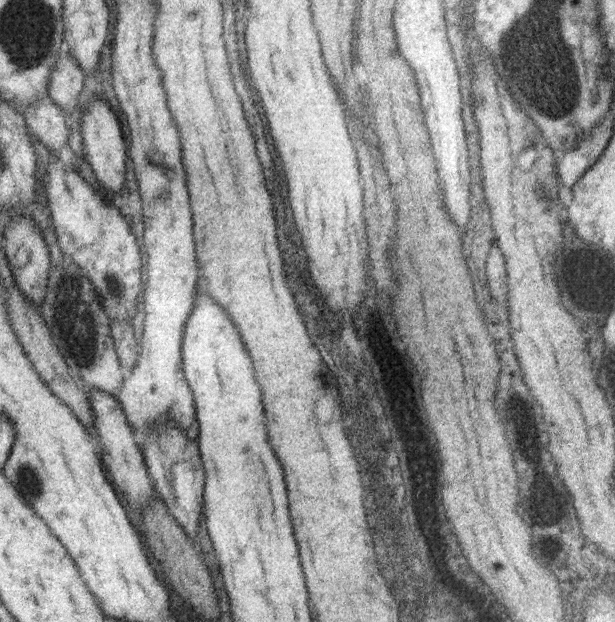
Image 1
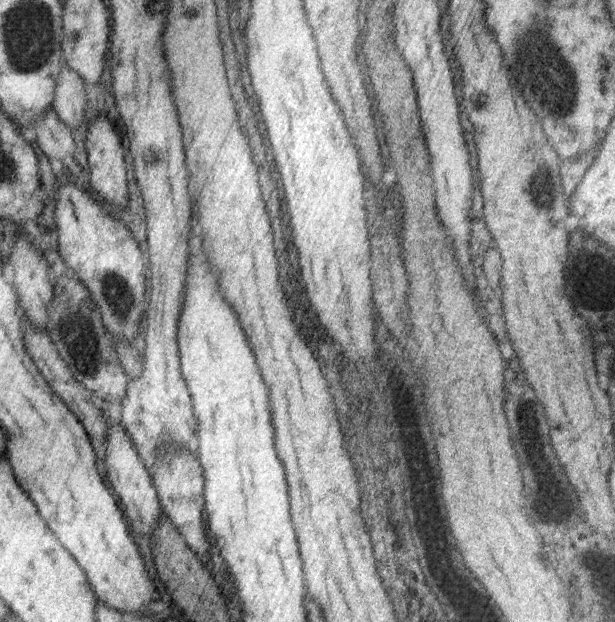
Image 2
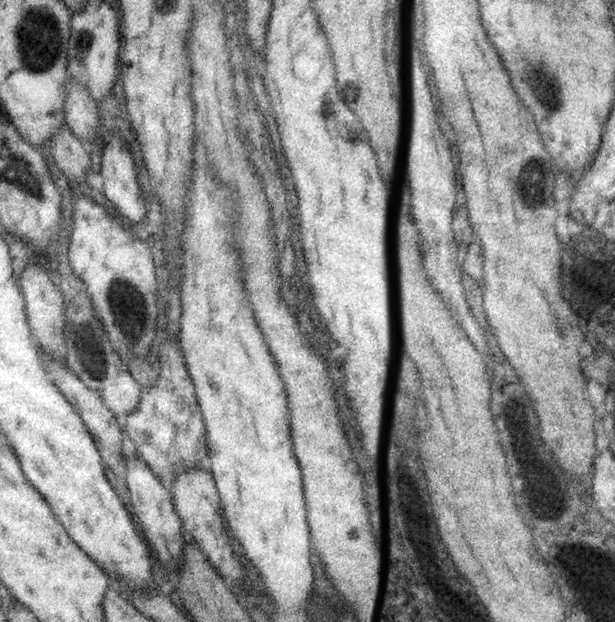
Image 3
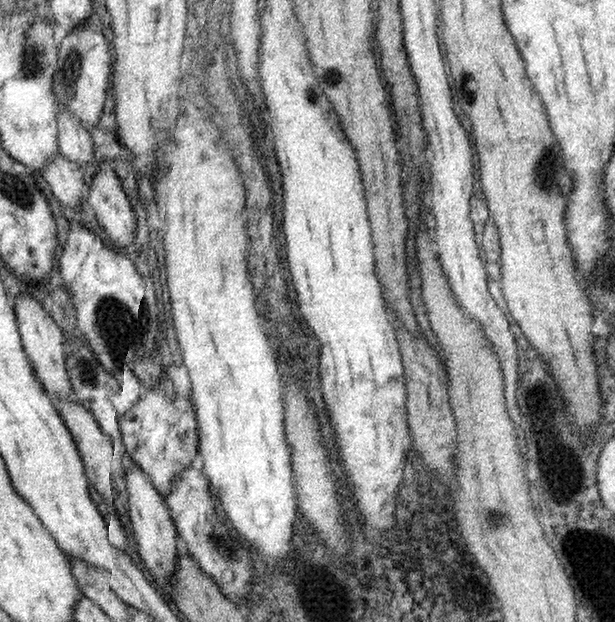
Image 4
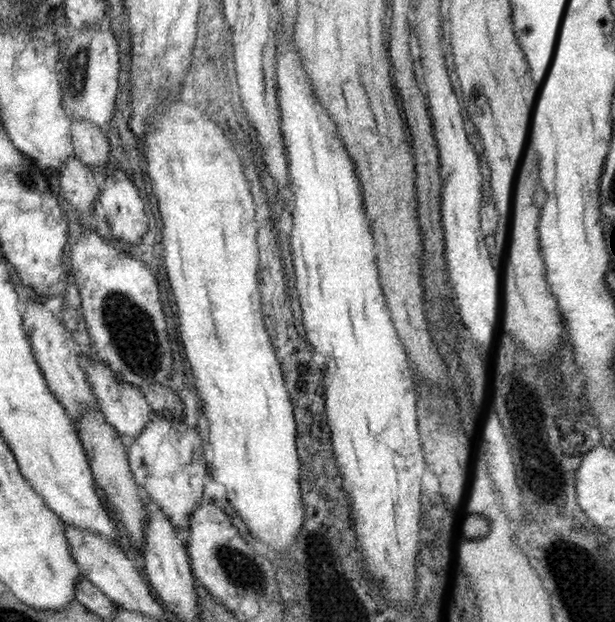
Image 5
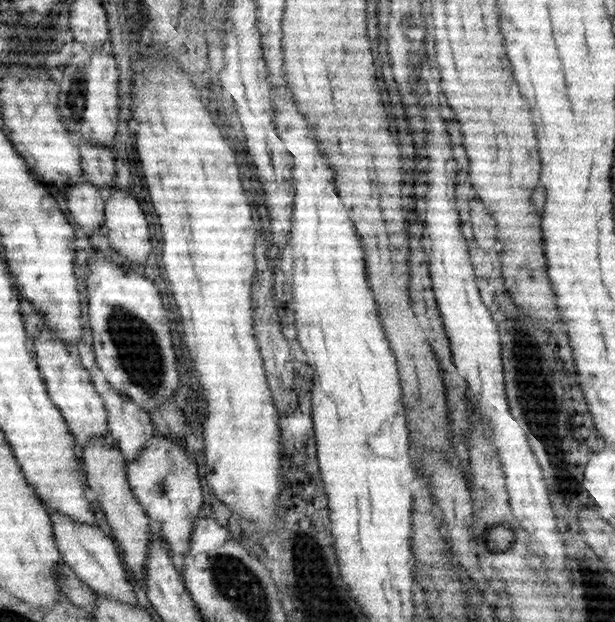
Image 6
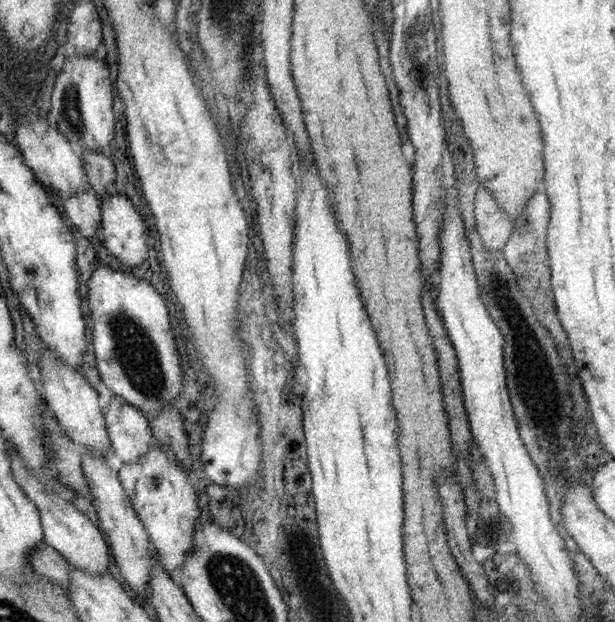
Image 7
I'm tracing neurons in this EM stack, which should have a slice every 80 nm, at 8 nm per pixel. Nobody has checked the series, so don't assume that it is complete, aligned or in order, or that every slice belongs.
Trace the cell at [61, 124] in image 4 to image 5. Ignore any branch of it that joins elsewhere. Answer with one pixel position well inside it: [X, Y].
[92, 147]

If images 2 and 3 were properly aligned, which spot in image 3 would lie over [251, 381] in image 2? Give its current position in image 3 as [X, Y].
[262, 382]

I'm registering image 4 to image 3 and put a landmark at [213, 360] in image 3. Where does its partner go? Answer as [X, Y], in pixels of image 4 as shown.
[207, 347]

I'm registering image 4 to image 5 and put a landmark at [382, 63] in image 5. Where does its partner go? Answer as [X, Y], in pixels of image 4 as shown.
[372, 49]

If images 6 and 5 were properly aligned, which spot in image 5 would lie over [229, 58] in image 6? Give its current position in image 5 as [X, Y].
[244, 67]

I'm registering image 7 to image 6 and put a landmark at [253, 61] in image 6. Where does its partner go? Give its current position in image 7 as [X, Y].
[260, 68]

